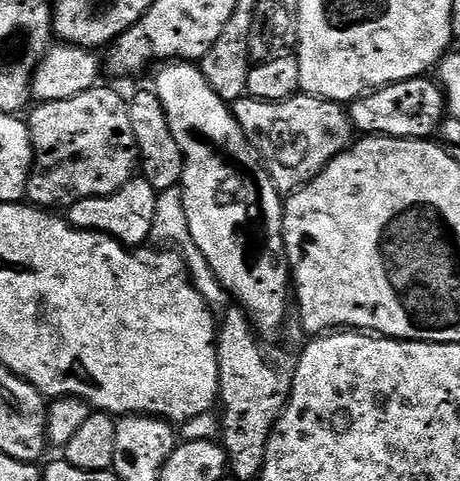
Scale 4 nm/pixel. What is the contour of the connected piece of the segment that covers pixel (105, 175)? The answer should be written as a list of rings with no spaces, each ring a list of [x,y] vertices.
[[[94,87],[83,91],[83,95],[75,95],[75,99],[63,99],[62,101],[46,101],[36,106],[30,117],[27,117],[29,134],[33,140],[33,172],[29,174],[29,191],[28,200],[34,206],[40,207],[46,211],[61,211],[66,207],[75,204],[79,199],[87,199],[88,197],[106,197],[115,191],[119,191],[126,183],[132,181],[139,169],[139,158],[137,156],[137,144],[135,143],[135,135],[131,131],[131,119],[129,118],[129,106],[126,98],[120,97],[113,89],[101,89],[102,87]]]

